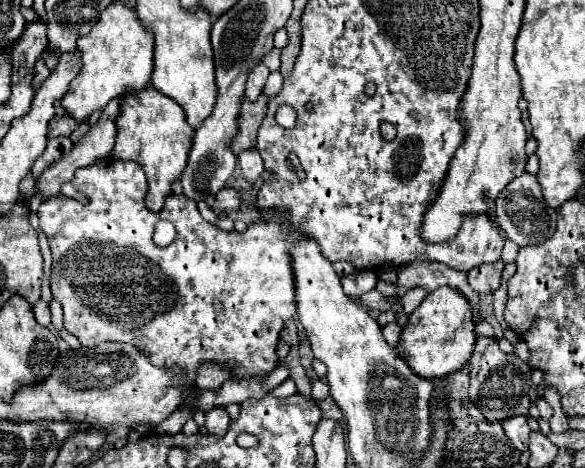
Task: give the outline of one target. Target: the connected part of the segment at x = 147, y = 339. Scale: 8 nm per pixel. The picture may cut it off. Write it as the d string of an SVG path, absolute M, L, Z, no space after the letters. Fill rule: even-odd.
M112 157L96 161L94 165L88 165L84 169L78 169L72 185L76 187L76 191L84 193L90 203L82 205L72 197L50 197L48 201L44 201L38 209L38 219L40 219L40 227L46 233L48 241L50 241L50 249L52 249L52 257L54 257L54 265L52 265L52 295L54 299L62 305L64 309L64 327L76 335L80 339L80 343L84 347L92 347L104 341L118 341L118 343L130 343L136 349L140 349L144 355L148 355L148 359L152 361L152 365L160 367L160 369L168 369L168 367L180 367L186 373L184 383L180 383L180 387L184 387L186 391L182 391L182 405L180 407L192 407L196 405L196 373L200 369L202 363L218 363L224 365L226 369L230 369L232 377L268 377L268 373L272 373L272 369L278 367L278 355L276 355L276 345L278 345L278 335L282 325L292 319L296 315L296 303L294 303L294 277L292 277L292 263L290 263L290 247L294 245L294 231L288 231L284 225L280 223L254 223L248 227L246 233L226 233L222 229L216 229L212 223L204 221L200 211L196 209L196 201L188 201L188 197L184 195L168 195L164 209L160 213L152 213L146 209L144 205L144 195L148 189L146 183L146 175L142 171L140 165L132 163L132 161L116 161ZM158 219L170 219L170 223L174 223L176 227L176 237L168 247L156 247L152 241L152 231L154 231L154 223Z

